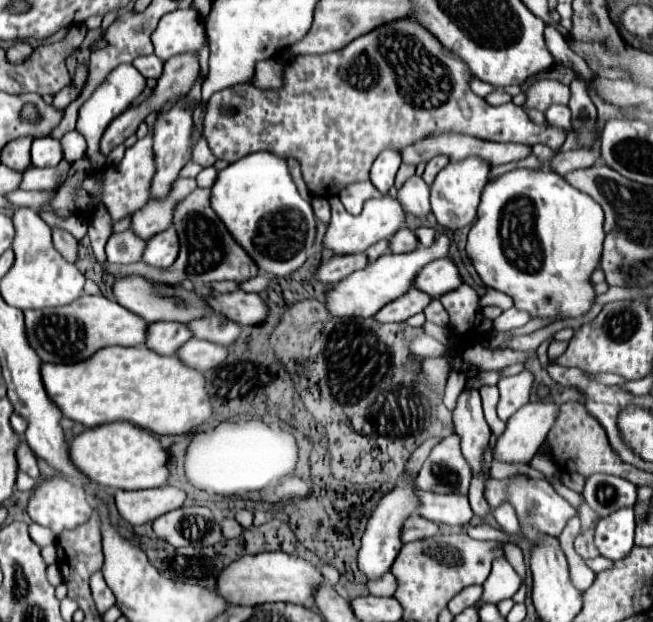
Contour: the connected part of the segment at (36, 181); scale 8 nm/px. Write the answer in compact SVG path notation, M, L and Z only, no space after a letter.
M64 159L56 167L52 167L52 169L40 169L40 167L30 165L22 173L20 189L26 189L26 191L54 189L54 187L64 183L64 179L68 177L68 169L70 169L70 163L64 163Z

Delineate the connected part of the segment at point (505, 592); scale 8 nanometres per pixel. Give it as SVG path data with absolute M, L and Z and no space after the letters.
M500 557L492 563L492 573L484 583L484 595L482 603L498 603L502 599L510 599L520 587L520 577L514 571L514 567L508 563L506 557Z

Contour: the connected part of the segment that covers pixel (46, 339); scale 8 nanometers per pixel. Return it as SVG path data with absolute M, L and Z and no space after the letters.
M82 295L68 307L24 311L26 335L44 363L80 363L110 345L136 347L146 343L148 323L104 295Z

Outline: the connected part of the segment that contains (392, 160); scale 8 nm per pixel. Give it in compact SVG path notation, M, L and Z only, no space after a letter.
M386 149L376 157L370 169L370 181L380 193L388 193L388 189L394 185L394 177L396 177L400 163L402 163L400 153L392 149Z

